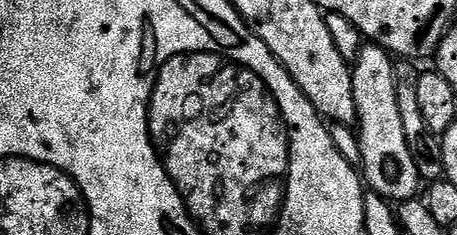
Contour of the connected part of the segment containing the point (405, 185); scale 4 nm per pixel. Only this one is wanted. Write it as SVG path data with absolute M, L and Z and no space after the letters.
M368 43L354 61L353 102L357 106L357 135L361 142L361 176L366 187L388 202L413 200L420 195L421 181L415 153L401 126L401 110L397 106L396 61L378 44Z

